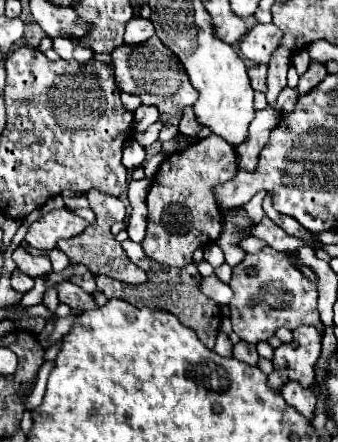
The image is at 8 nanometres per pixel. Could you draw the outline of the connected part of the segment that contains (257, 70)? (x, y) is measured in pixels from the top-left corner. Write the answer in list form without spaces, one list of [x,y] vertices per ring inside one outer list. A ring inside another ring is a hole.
[[[254,64],[248,68],[248,76],[250,76],[254,90],[266,92],[266,74],[268,74],[268,66],[264,64]]]

